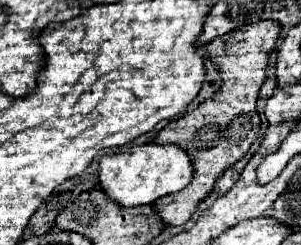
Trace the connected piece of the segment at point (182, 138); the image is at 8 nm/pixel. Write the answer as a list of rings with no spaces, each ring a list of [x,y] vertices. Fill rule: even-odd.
[[[262,19],[252,25],[234,29],[206,45],[208,55],[218,65],[222,75],[222,89],[212,97],[200,103],[192,113],[186,113],[180,119],[170,121],[154,139],[154,143],[174,143],[190,155],[194,163],[194,179],[188,187],[178,193],[170,193],[158,203],[154,203],[158,215],[168,225],[184,225],[194,215],[196,207],[210,195],[214,183],[220,175],[240,161],[260,131],[260,117],[256,111],[256,99],[262,83],[266,81],[268,57],[276,47],[276,39],[282,33],[282,25],[272,19]]]

